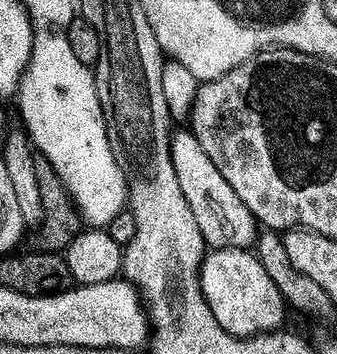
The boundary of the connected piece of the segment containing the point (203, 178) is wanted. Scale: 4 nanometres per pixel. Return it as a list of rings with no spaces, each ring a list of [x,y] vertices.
[[[178,129],[171,134],[171,159],[184,195],[190,199],[195,196],[194,192],[196,192],[204,197],[220,223],[220,229],[227,238],[225,240],[231,246],[249,248],[258,236],[258,223],[255,214],[247,204],[242,202],[236,190],[225,178],[223,170],[215,158],[207,151],[206,147],[205,149],[202,147],[198,139],[200,137],[193,130],[182,130],[186,129]]]

